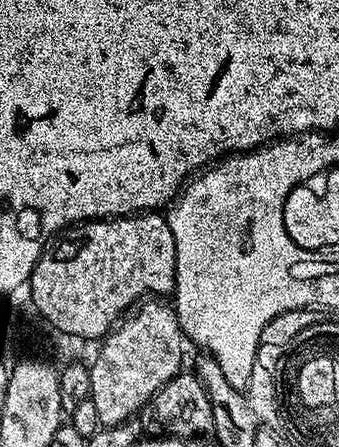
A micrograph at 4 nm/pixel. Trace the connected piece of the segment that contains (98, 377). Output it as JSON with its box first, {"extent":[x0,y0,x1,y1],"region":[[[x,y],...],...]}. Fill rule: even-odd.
{"extent":[88,298,182,428],"region":[[[146,298],[136,305],[105,336],[97,357],[88,365],[90,372],[89,399],[95,402],[99,422],[110,428],[132,420],[144,409],[151,397],[171,378],[182,371],[181,327],[177,313],[161,298]]]}

